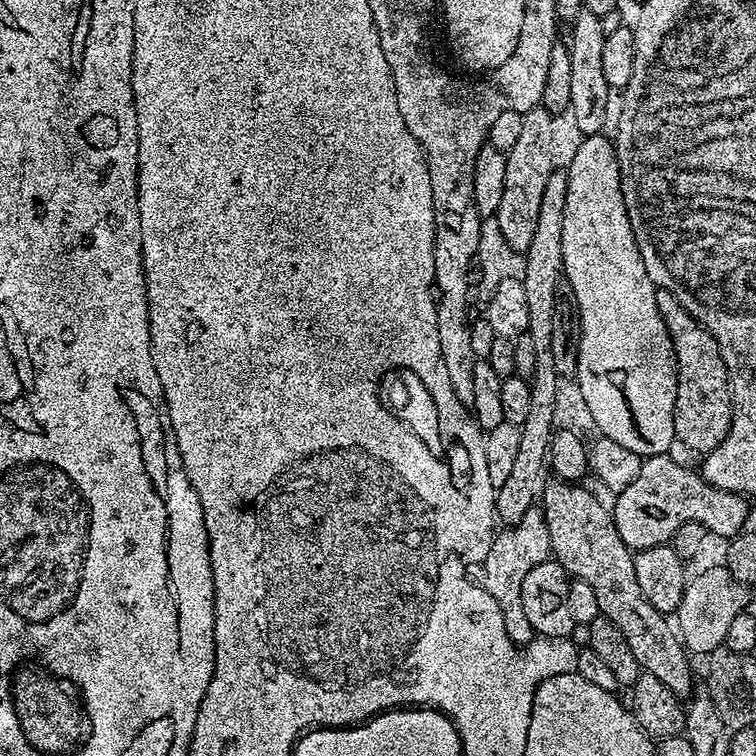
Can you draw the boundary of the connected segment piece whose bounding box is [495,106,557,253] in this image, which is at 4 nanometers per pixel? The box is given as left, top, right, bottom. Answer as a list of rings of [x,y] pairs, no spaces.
[[[542,106],[527,109],[523,113],[522,131],[512,149],[507,151],[506,187],[502,193],[502,206],[498,206],[495,218],[502,228],[502,234],[516,252],[528,251],[531,240],[534,238],[534,229],[538,227],[538,214],[542,207],[542,193],[546,182],[550,182],[550,174],[554,171],[552,155],[556,152],[556,124],[557,121]]]

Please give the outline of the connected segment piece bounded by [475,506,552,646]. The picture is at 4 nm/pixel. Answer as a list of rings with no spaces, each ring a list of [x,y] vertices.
[[[533,506],[526,510],[526,514],[522,514],[522,518],[518,518],[516,524],[501,527],[493,535],[490,550],[477,567],[480,569],[477,570],[475,579],[486,590],[486,594],[490,594],[494,602],[498,602],[502,620],[506,622],[506,632],[518,646],[527,646],[534,639],[530,621],[526,619],[526,610],[522,610],[522,581],[526,574],[530,574],[530,570],[534,570],[534,566],[538,566],[538,562],[551,556],[550,530],[546,526],[543,507]]]

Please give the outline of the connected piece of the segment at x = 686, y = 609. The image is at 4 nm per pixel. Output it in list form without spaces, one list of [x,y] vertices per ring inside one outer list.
[[[727,565],[709,569],[707,573],[692,578],[684,588],[683,602],[676,611],[677,625],[685,649],[693,655],[709,655],[711,651],[723,645],[727,628],[734,618],[747,609],[749,589],[737,581]]]

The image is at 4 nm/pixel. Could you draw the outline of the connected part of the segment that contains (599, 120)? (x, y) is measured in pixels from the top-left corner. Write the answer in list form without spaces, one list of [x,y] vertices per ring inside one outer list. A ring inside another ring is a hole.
[[[581,10],[578,18],[570,26],[572,37],[566,40],[570,50],[570,106],[568,112],[576,123],[581,137],[598,136],[603,133],[606,122],[606,98],[608,83],[602,67],[602,50],[608,37],[605,21],[592,12]]]

